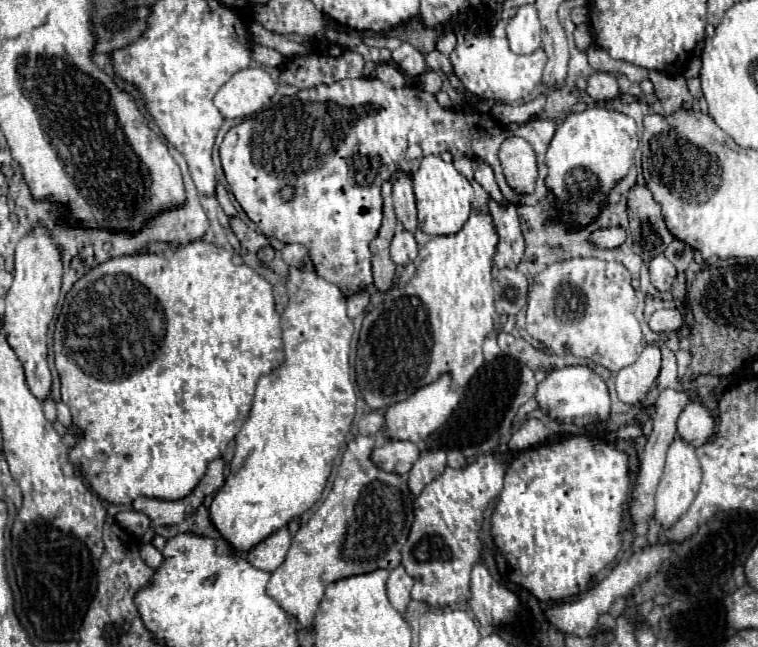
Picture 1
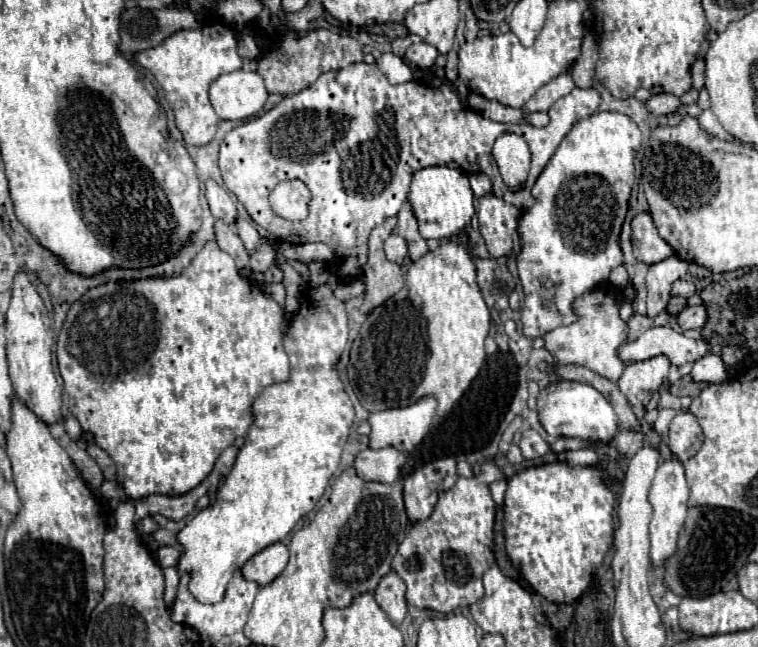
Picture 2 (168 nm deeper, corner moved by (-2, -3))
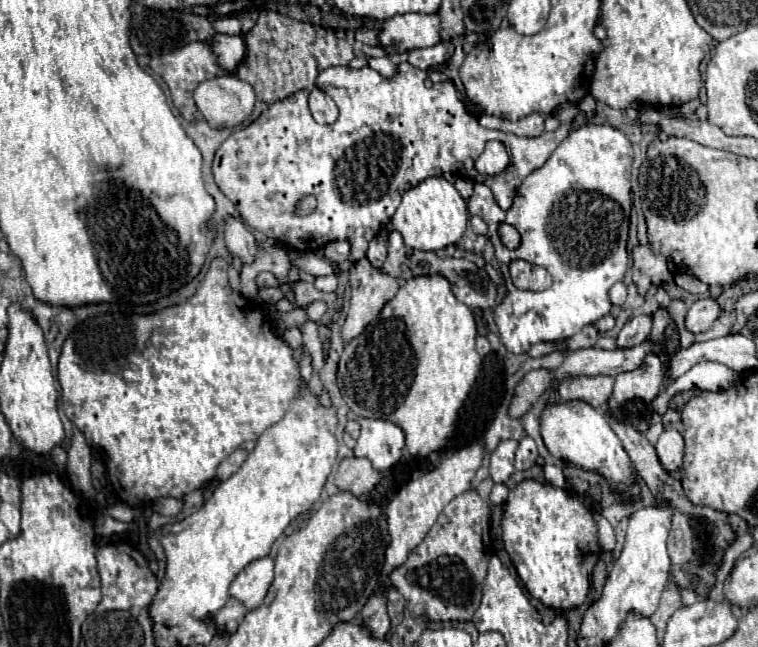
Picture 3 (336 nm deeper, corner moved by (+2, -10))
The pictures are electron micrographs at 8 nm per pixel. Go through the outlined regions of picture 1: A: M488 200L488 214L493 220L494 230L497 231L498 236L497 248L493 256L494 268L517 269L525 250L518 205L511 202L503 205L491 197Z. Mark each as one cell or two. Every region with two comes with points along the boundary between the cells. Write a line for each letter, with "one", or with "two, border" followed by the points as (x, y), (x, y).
A: one

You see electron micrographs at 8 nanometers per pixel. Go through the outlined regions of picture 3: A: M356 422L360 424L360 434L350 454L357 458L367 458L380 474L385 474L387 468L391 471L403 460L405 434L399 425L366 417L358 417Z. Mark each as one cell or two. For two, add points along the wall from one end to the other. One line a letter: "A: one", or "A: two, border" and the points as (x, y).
A: one

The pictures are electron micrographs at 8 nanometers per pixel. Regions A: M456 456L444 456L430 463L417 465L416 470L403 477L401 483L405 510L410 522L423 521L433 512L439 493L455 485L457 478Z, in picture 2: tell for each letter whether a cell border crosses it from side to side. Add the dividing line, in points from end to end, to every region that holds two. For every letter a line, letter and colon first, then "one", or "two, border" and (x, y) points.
A: one

